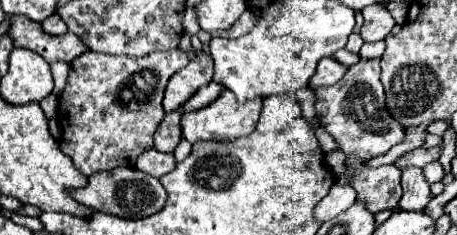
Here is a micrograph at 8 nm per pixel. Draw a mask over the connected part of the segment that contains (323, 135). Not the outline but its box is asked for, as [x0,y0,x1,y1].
[314,124,339,154]

